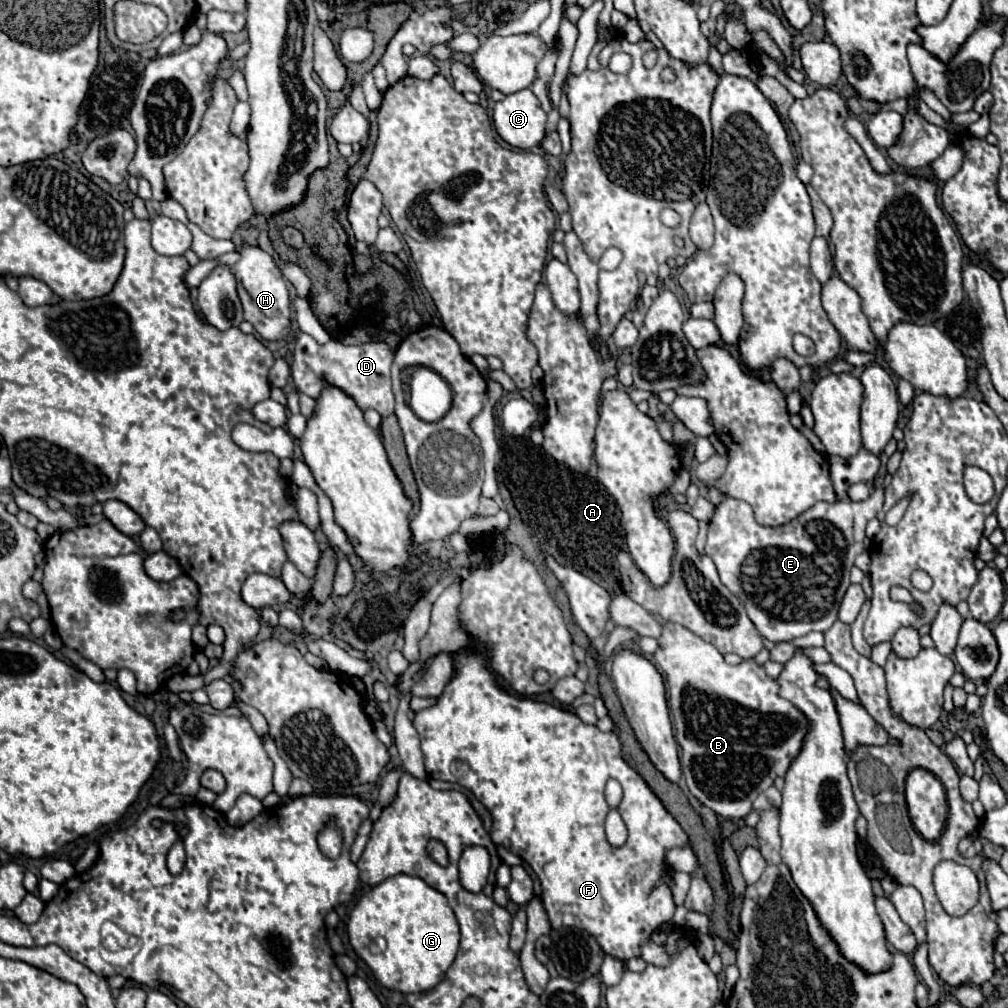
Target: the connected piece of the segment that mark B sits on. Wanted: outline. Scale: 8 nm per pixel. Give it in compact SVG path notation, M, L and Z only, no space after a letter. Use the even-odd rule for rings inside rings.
M667 623L663 627L663 635L659 637L659 649L653 657L655 665L663 669L667 679L669 709L675 723L675 739L683 749L681 769L689 791L717 815L725 819L743 819L753 809L757 795L769 789L775 777L785 777L791 761L803 747L807 719L803 713L799 713L799 709L795 709L795 705L791 705L791 701L779 697L777 679L771 679L763 665L757 665L755 659L743 657L743 663L729 665L725 663L725 655L737 653L721 653L711 643L705 643L701 637L693 635L689 629Z

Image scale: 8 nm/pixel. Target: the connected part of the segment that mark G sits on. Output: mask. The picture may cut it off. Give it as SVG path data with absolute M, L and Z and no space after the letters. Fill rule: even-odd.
M411 875L389 877L383 883L375 885L371 891L367 891L353 909L347 931L355 953L371 967L379 983L385 985L387 989L395 989L401 993L419 993L435 987L445 977L459 947L459 925L453 915L453 909L447 905L447 899L439 891L429 887L423 879ZM377 937L385 937L387 949L375 955L369 951L369 945Z

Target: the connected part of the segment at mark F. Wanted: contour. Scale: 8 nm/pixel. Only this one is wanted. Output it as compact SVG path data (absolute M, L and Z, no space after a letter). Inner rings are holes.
M459 649L455 651L451 657L455 657L455 677L447 683L447 689L443 689L443 693L437 697L437 703L419 711L413 719L413 725L421 737L421 751L425 755L425 769L429 773L429 777L435 779L443 779L443 781L453 781L459 783L461 787L469 789L491 813L493 817L493 829L491 829L491 839L495 845L501 845L505 849L509 849L511 853L519 855L523 861L527 861L531 865L531 869L537 873L539 881L541 881L541 903L547 911L547 917L551 921L553 929L561 929L561 927L577 927L577 929L585 929L587 933L591 933L601 949L619 959L619 961L629 961L633 957L641 955L641 945L647 943L651 939L651 935L665 923L669 923L673 919L675 913L675 903L671 897L671 877L669 877L669 869L665 863L665 853L673 847L689 847L689 837L687 833L681 829L681 825L677 823L677 819L663 807L663 803L659 801L659 797L651 791L651 787L645 783L645 779L623 759L623 751L621 751L621 741L615 733L603 733L599 731L595 725L585 725L575 713L571 711L563 711L557 709L549 703L543 701L533 701L533 699L517 699L515 695L507 693L505 689L501 689L495 681L493 671L487 667L489 661L485 657L485 653L475 651L475 649ZM609 779L617 779L623 787L623 799L617 807L619 815L623 817L629 837L627 843L621 847L611 847L607 843L605 837L605 817L609 813L607 809L607 801L605 801L605 783Z

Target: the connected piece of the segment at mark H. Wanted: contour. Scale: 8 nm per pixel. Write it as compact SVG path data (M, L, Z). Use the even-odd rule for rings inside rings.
M243 245L239 249L239 255L241 259L231 267L231 271L237 279L237 293L243 303L245 321L249 321L255 331L267 341L285 339L291 327L291 297L285 277L281 275L275 259L257 245Z

